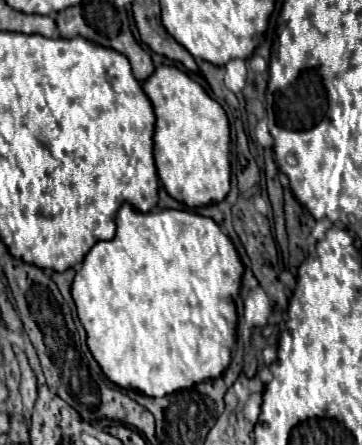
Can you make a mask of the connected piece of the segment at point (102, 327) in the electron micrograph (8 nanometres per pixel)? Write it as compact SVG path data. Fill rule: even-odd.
M121 205L117 215L115 215L115 237L111 241L99 241L83 259L81 269L77 271L75 279L73 279L73 287L71 287L71 295L77 307L77 315L81 325L87 331L87 347L91 351L91 355L95 357L95 361L99 363L99 367L103 369L105 377L127 391L139 391L141 395L147 397L165 397L169 393L175 393L179 389L187 389L199 383L205 383L207 379L217 379L223 373L223 367L227 369L227 365L231 363L231 351L236 340L236 329L238 323L237 311L235 311L235 301L227 303L225 299L235 299L239 293L239 285L241 285L241 275L243 275L243 263L239 261L239 255L231 243L231 239L227 235L221 233L219 225L209 219L209 217L201 217L197 213L187 213L187 211L175 211L175 209L155 209L151 213L137 213L131 209L131 205Z

